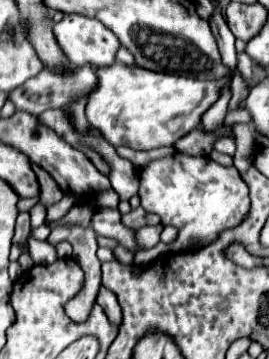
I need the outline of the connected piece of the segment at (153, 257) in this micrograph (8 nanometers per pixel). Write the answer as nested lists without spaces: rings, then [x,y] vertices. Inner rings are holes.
[[[182,152],[152,160],[140,168],[140,200],[144,210],[162,218],[162,224],[178,228],[178,240],[174,244],[158,243],[149,250],[137,252],[133,264],[138,267],[148,266],[166,253],[190,250],[196,242],[200,246],[210,244],[218,232],[240,224],[250,210],[248,186],[234,166],[226,168],[210,156],[190,156]]]

